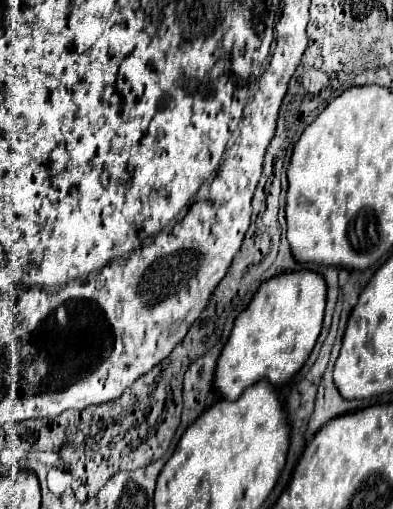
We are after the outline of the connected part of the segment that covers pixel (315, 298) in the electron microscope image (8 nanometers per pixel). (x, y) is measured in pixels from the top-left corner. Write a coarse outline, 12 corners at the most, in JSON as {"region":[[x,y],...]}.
{"region":[[267,279],[215,367],[233,401],[289,381],[315,347],[325,279]]}

